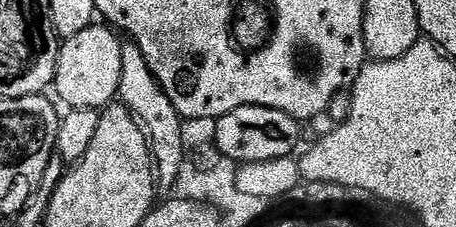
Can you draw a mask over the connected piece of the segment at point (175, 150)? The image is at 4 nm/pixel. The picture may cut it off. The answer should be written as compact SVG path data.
M132 40L122 41L121 59L123 68L117 89L120 105L128 108L137 119L137 123L141 125L141 131L145 134L149 145L149 154L153 157L155 178L160 189L162 186L167 192L172 191L181 170L187 165L187 147L183 142L181 131L183 119L179 116L179 112L175 112L175 104L169 99L159 80L155 80L147 60L143 60L143 52Z

